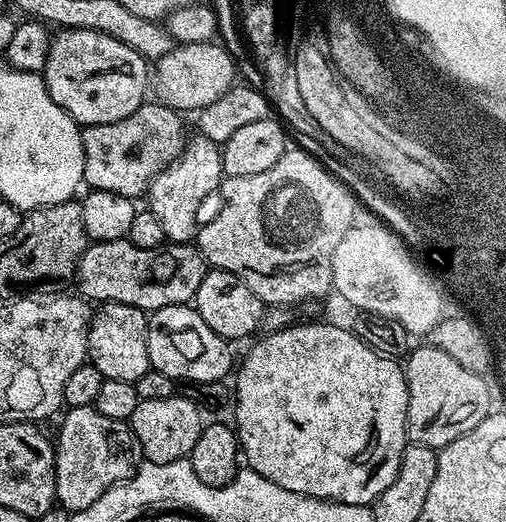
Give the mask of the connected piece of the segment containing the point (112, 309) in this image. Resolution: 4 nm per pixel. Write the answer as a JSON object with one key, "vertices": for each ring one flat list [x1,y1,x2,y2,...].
{"vertices":[[113,300,101,303,95,309,88,326,88,360,105,380,135,384,142,374,150,370,148,363,148,316,141,308,126,306]]}

